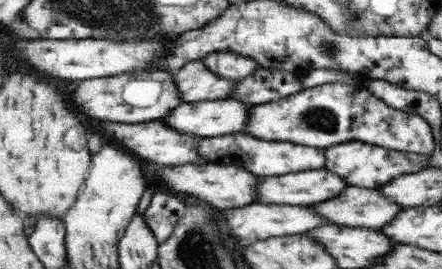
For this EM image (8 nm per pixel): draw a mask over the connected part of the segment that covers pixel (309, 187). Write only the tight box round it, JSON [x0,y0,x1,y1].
[257,170,348,206]

